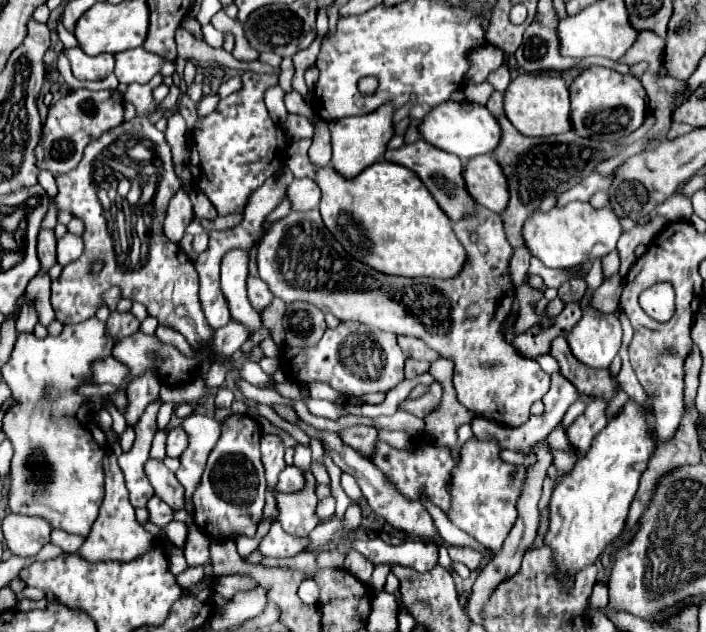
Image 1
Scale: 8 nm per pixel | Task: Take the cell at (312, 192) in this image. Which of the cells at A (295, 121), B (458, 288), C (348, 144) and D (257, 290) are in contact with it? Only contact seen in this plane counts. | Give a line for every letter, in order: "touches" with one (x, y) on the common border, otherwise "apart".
A: apart
B: touches (304, 211)
C: apart
D: apart

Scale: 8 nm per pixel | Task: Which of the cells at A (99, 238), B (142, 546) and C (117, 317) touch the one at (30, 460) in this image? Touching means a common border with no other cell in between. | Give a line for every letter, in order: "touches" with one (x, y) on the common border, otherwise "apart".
A: touches (80, 321)
B: touches (103, 496)
C: touches (108, 333)

